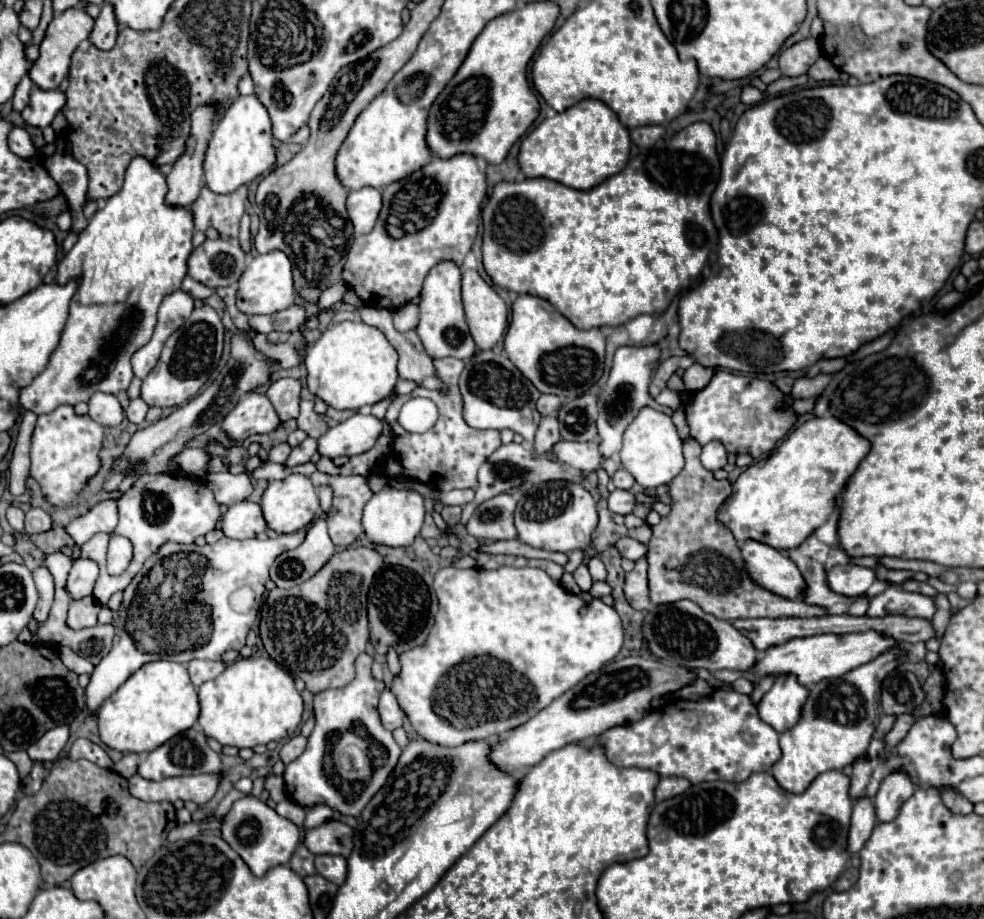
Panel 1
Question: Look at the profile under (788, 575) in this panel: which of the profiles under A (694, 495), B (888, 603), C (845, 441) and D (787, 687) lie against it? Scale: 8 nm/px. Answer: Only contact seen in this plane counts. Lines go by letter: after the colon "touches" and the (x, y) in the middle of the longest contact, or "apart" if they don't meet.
A: touches (758, 584)
B: apart
C: touches (757, 540)
D: apart

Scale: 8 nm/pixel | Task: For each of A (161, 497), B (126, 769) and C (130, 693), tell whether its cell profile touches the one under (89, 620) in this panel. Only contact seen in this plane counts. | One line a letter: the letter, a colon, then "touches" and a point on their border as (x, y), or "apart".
A: touches (96, 600)
B: apart
C: apart

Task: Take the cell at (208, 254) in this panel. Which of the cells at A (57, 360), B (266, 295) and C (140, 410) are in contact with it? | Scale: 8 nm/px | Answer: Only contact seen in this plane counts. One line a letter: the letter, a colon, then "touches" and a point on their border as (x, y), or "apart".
A: touches (186, 261)
B: touches (242, 271)
C: apart

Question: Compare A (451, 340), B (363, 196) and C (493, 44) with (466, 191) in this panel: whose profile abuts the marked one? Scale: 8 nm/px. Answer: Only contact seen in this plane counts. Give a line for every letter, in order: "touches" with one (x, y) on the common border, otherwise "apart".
A: touches (433, 266)
B: touches (376, 219)
C: touches (458, 153)

